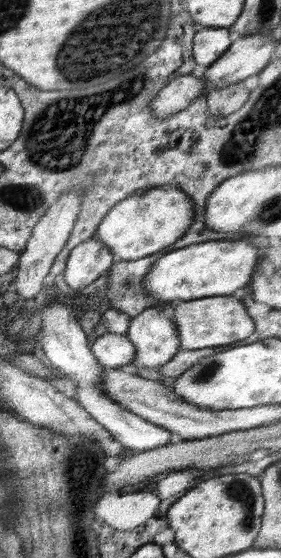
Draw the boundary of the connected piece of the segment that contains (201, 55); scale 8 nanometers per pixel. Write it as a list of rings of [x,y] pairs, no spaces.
[[[204,27],[195,33],[192,48],[193,60],[196,67],[190,70],[195,76],[201,77],[208,66],[221,58],[233,44],[230,31],[223,28]]]

